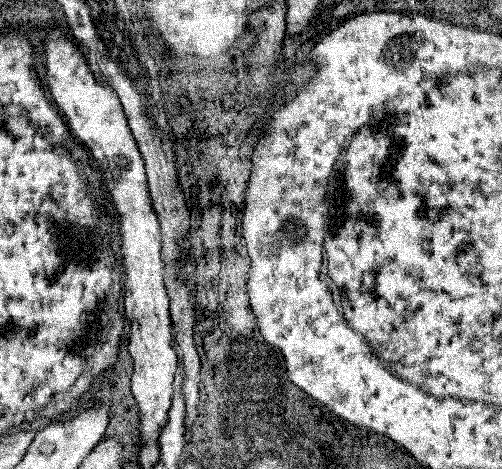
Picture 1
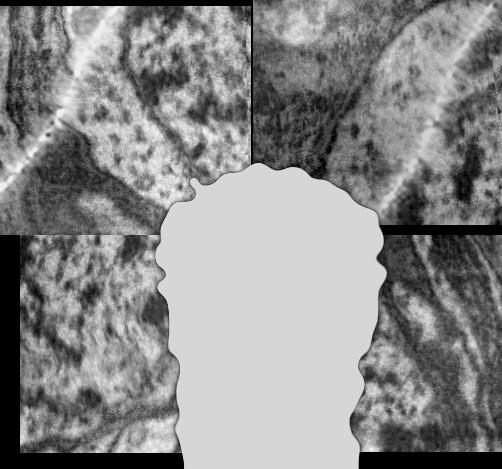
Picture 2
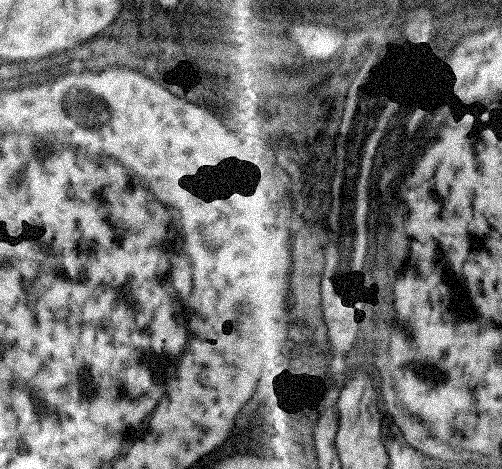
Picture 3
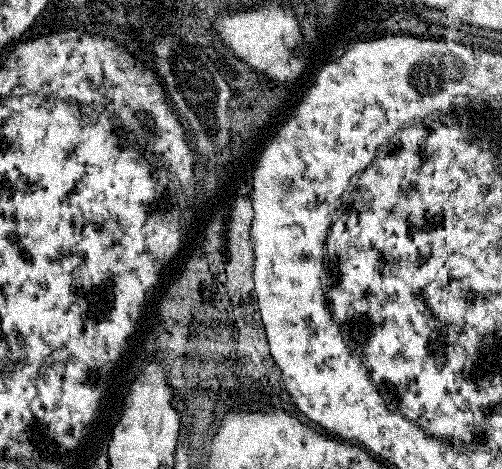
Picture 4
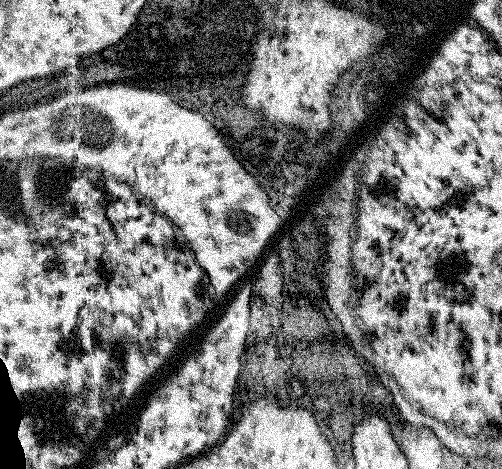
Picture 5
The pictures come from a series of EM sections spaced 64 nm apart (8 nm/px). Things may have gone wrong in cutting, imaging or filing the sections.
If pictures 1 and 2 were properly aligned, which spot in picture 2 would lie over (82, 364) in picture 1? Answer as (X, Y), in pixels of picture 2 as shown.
(161, 333)

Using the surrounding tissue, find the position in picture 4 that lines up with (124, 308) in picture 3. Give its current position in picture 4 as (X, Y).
(395, 274)

